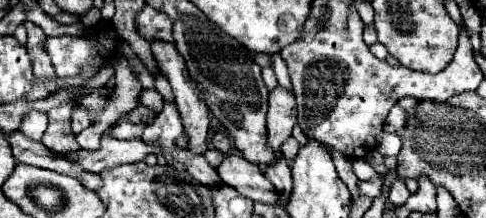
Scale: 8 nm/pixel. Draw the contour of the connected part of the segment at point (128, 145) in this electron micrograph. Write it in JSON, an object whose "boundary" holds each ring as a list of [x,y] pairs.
{"boundary":[[[107,133],[101,139],[101,147],[95,149],[93,153],[87,153],[85,159],[79,161],[79,165],[91,173],[101,173],[107,167],[117,167],[123,163],[139,163],[151,153],[157,155],[157,149],[145,145],[145,141],[141,139],[121,141],[115,139],[111,133]]]}

